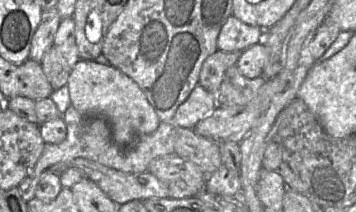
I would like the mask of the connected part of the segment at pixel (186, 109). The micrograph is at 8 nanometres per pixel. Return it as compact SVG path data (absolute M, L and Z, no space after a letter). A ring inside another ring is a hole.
M198 83L187 100L178 107L170 124L194 130L196 124L212 115L218 106L217 95Z

